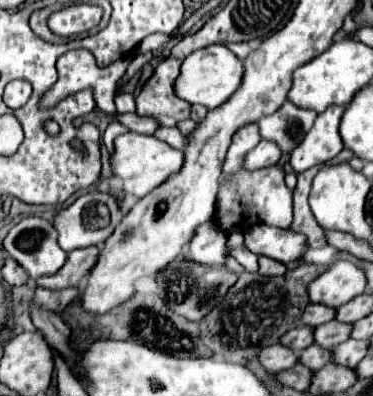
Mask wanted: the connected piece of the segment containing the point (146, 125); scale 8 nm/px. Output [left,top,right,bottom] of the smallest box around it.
[116,113,160,135]

